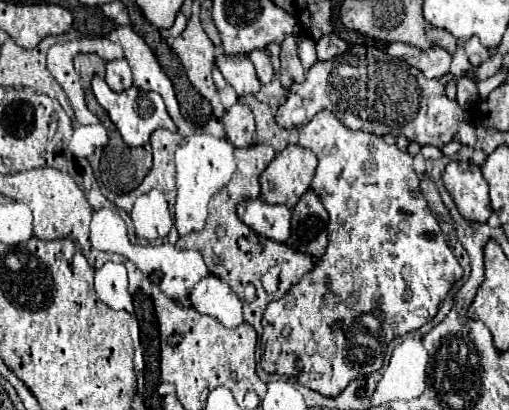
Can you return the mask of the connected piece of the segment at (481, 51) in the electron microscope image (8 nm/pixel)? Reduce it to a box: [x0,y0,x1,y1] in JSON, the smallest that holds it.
[464,36,490,66]

